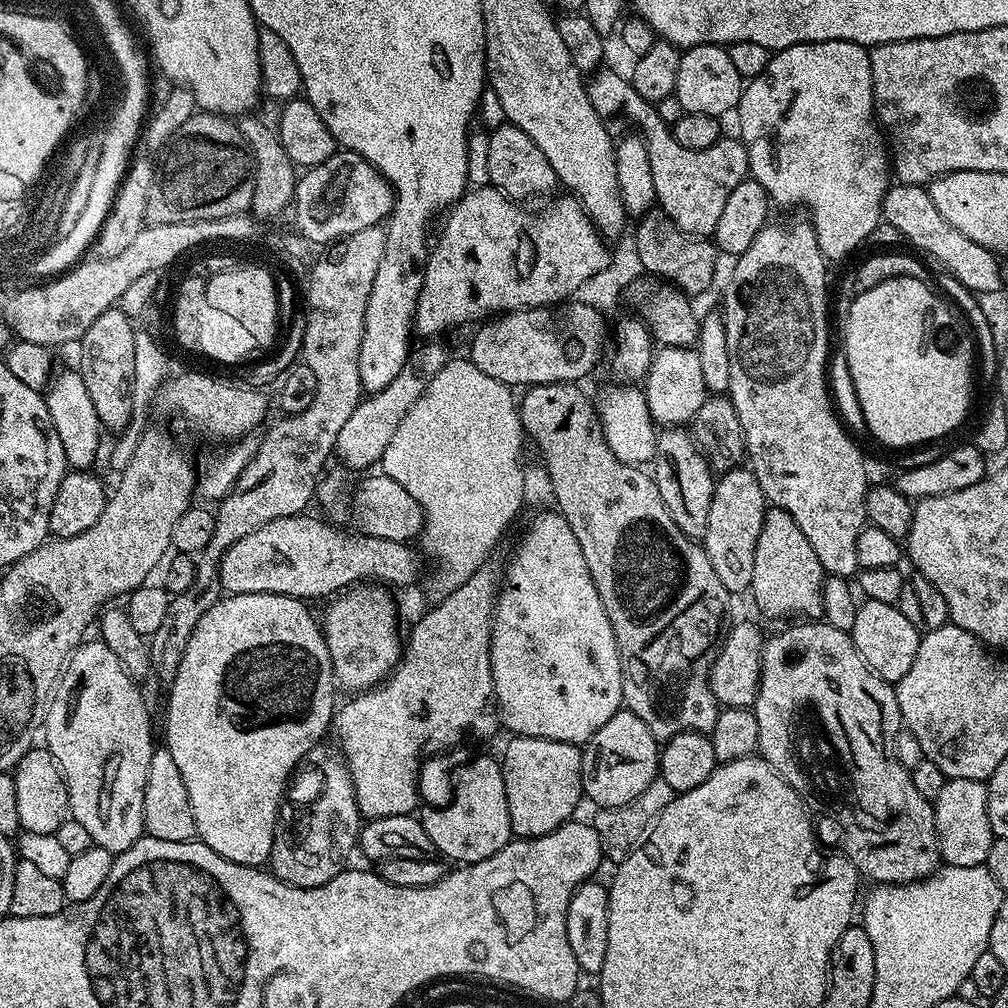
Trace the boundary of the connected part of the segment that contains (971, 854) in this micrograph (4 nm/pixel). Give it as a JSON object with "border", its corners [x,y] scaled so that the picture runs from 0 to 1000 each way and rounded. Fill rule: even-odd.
{"border":[[[962,772],[938,773],[935,788],[927,796],[929,834],[933,840],[933,852],[946,859],[977,858],[986,832],[982,823],[982,812],[978,808],[980,779],[974,774]]]}

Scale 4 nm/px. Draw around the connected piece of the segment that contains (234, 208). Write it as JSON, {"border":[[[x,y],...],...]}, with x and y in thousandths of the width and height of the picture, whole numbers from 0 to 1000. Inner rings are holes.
{"border":[[[195,109],[167,139],[158,152],[159,163],[154,164],[155,176],[149,185],[149,196],[145,196],[144,219],[147,222],[168,222],[215,218],[225,214],[241,214],[249,207],[252,196],[252,169],[254,162],[246,142],[238,132],[237,122],[213,111]]]}

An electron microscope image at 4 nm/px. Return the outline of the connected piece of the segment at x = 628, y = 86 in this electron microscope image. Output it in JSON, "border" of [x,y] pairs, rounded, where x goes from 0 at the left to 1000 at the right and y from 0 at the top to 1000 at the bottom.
{"border":[[[603,66],[592,67],[581,79],[583,96],[593,117],[608,133],[622,132],[623,123],[632,127],[628,128],[638,139],[641,153],[645,153],[645,169],[649,172],[649,192],[654,209],[661,211],[673,228],[681,228],[681,232],[686,234],[705,235],[720,204],[720,196],[724,196],[732,181],[743,178],[742,151],[737,142],[730,137],[716,137],[708,145],[700,145],[700,149],[681,149],[681,145],[667,136],[665,124],[657,121],[651,112],[650,102],[637,97],[622,74],[614,75]]]}

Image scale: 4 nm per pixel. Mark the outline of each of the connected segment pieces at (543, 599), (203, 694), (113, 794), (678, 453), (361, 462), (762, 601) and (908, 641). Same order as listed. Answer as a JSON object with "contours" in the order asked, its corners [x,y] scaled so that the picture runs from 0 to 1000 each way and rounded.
{"contours":[[[[555,507],[540,508],[532,512],[524,520],[520,533],[516,536],[516,545],[512,548],[512,560],[508,560],[498,571],[496,590],[492,593],[492,608],[488,610],[488,632],[486,633],[486,661],[492,686],[490,697],[494,703],[495,713],[505,722],[505,727],[514,730],[533,730],[543,734],[553,734],[563,738],[578,739],[593,723],[601,720],[611,706],[616,705],[619,696],[617,685],[617,669],[615,668],[615,650],[609,633],[609,625],[605,621],[605,613],[601,613],[601,605],[597,601],[597,593],[593,593],[593,585],[585,573],[585,565],[581,562],[581,554],[577,554],[577,542],[573,542],[573,534],[569,534],[569,526],[565,526],[565,518],[557,512]]],[[[261,587],[260,589],[222,589],[212,601],[208,601],[208,605],[204,605],[204,609],[200,609],[200,613],[196,613],[196,621],[192,621],[192,629],[188,629],[188,637],[185,640],[185,649],[181,653],[181,657],[177,661],[177,669],[169,677],[171,683],[167,687],[167,711],[163,714],[163,730],[165,733],[165,741],[169,744],[169,749],[173,751],[173,757],[177,759],[177,765],[181,768],[181,776],[185,776],[185,788],[188,788],[188,804],[192,804],[192,819],[194,820],[194,829],[198,836],[208,839],[208,843],[212,843],[212,847],[220,847],[220,851],[224,851],[228,855],[236,855],[243,857],[249,861],[258,861],[267,856],[270,847],[270,836],[274,830],[276,820],[276,813],[274,809],[278,806],[278,793],[282,790],[282,781],[286,778],[286,773],[290,770],[290,765],[298,758],[298,753],[316,736],[329,721],[329,711],[335,701],[335,693],[333,694],[333,687],[335,688],[335,680],[333,672],[329,670],[329,658],[327,657],[327,645],[321,636],[321,628],[318,620],[310,612],[310,607],[306,603],[299,592],[285,591],[284,589],[268,589]]],[[[94,637],[95,639],[87,638],[80,638],[79,642],[71,648],[50,691],[46,713],[42,719],[42,730],[48,733],[46,741],[56,754],[56,759],[60,762],[61,768],[63,769],[63,779],[67,782],[67,800],[70,813],[81,815],[82,821],[88,825],[94,840],[104,841],[112,845],[112,847],[118,847],[129,839],[133,839],[133,835],[137,835],[139,830],[144,828],[141,792],[145,792],[145,768],[147,767],[149,752],[153,745],[153,737],[151,738],[151,714],[147,711],[147,702],[143,699],[142,688],[135,684],[136,676],[127,670],[126,665],[121,661],[121,657],[117,657],[117,653],[113,653],[113,645],[106,643],[102,637]]],[[[675,423],[660,424],[651,435],[650,460],[649,475],[653,490],[657,490],[657,498],[665,514],[669,514],[673,526],[688,534],[698,533],[704,518],[704,498],[710,485],[710,476],[686,428]]],[[[429,337],[420,341],[423,341],[419,344],[417,342],[415,344],[412,344],[407,350],[403,357],[403,359],[400,360],[399,366],[396,367],[395,372],[393,375],[391,375],[391,378],[387,379],[386,383],[383,383],[380,385],[380,387],[375,388],[373,390],[368,390],[365,392],[362,392],[360,396],[358,396],[357,402],[353,404],[351,407],[351,411],[347,411],[347,415],[345,418],[343,418],[342,421],[339,422],[339,427],[335,427],[335,435],[333,436],[333,447],[332,451],[335,453],[337,452],[336,459],[340,461],[342,465],[348,466],[348,464],[365,464],[361,466],[369,466],[372,464],[369,464],[378,459],[381,455],[381,451],[383,450],[383,442],[387,442],[387,435],[391,435],[391,427],[395,427],[395,423],[399,423],[399,415],[403,415],[403,411],[407,408],[407,406],[411,403],[411,399],[415,397],[415,395],[418,394],[419,390],[422,389],[423,383],[432,375],[441,364],[441,362],[444,360],[446,356],[446,350],[443,349],[443,347],[437,341],[436,338]]],[[[763,503],[758,510],[756,530],[752,530],[752,542],[748,546],[748,573],[744,584],[744,592],[750,603],[758,611],[767,611],[774,615],[777,611],[786,613],[813,613],[817,611],[817,577],[819,568],[815,558],[812,558],[812,550],[808,550],[808,542],[800,535],[800,530],[792,526],[792,518],[780,506]]],[[[858,594],[849,604],[843,630],[859,661],[863,661],[863,665],[867,665],[871,673],[888,681],[899,671],[899,665],[903,665],[903,660],[907,658],[907,649],[911,649],[915,628],[905,620],[903,613],[899,613],[899,609],[895,609],[889,599]]]]}

